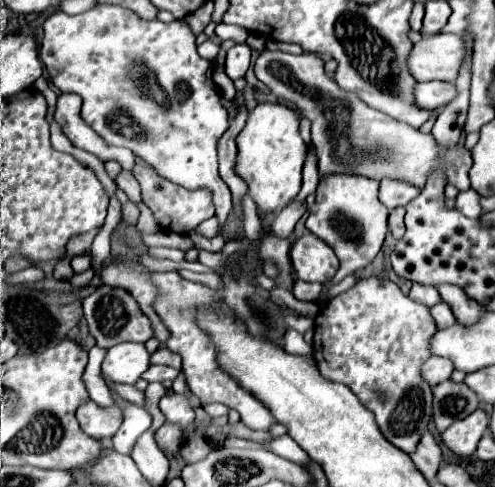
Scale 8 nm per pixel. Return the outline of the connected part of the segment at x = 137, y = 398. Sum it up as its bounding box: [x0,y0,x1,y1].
[105,378,145,404]

